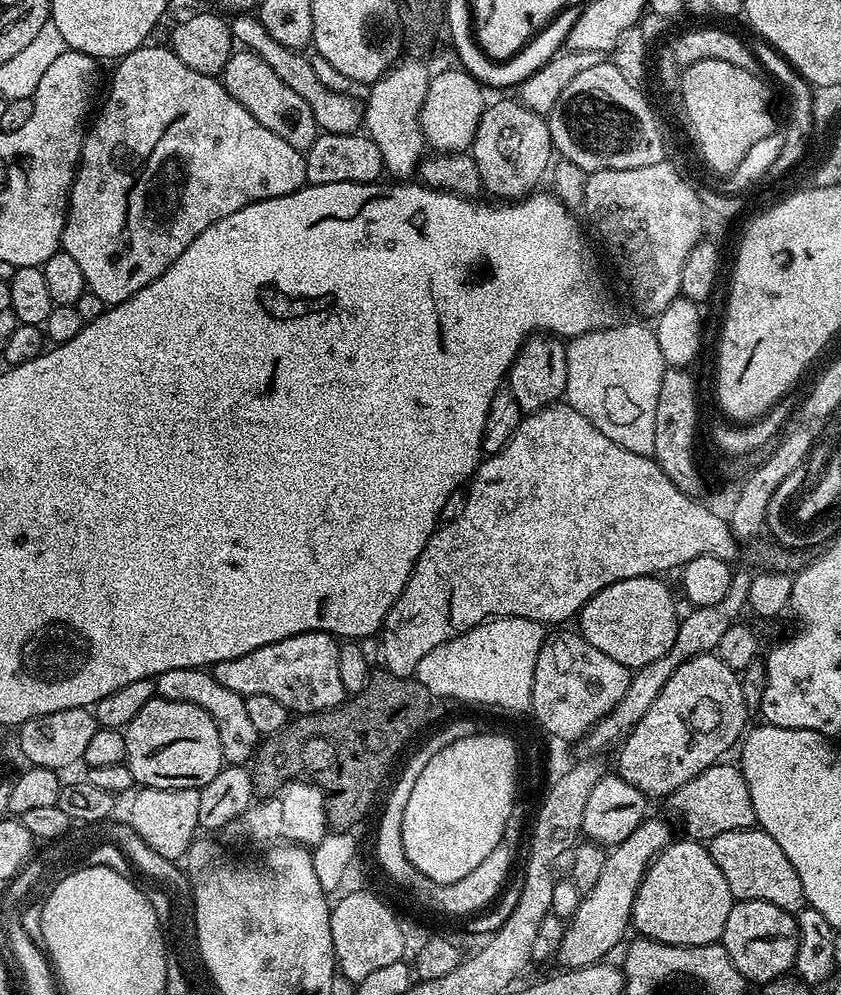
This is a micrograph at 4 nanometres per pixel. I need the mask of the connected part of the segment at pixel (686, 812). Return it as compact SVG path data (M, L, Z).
M717 762L711 764L702 774L690 778L678 790L674 790L671 796L667 797L666 804L672 807L672 812L680 816L684 828L689 837L701 842L713 840L718 834L726 834L726 830L746 830L757 827L756 815L754 814L754 802L750 802L750 786L746 786L744 773L740 771L735 763Z

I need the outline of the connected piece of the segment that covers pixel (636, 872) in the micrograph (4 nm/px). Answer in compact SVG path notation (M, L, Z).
M645 818L636 827L634 834L630 834L630 838L608 852L606 866L602 866L602 874L598 877L598 882L594 882L594 890L583 893L577 912L567 921L561 942L558 960L564 963L561 965L565 969L585 968L601 963L607 957L604 955L614 951L619 946L620 939L630 932L632 907L638 886L649 863L674 839L674 833L668 829L666 821L652 819Z

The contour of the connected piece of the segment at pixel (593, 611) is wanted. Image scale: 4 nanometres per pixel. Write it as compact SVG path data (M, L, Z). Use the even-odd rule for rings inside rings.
M659 575L626 578L606 586L584 603L578 617L578 631L598 646L602 654L610 654L614 662L622 662L630 670L646 666L652 659L666 654L674 644L681 617L676 616L676 600Z

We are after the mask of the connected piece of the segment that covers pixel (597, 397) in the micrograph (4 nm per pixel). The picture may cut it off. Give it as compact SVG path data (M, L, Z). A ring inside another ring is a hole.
M616 322L567 341L563 399L618 446L652 456L654 412L665 369L658 338L649 325Z

